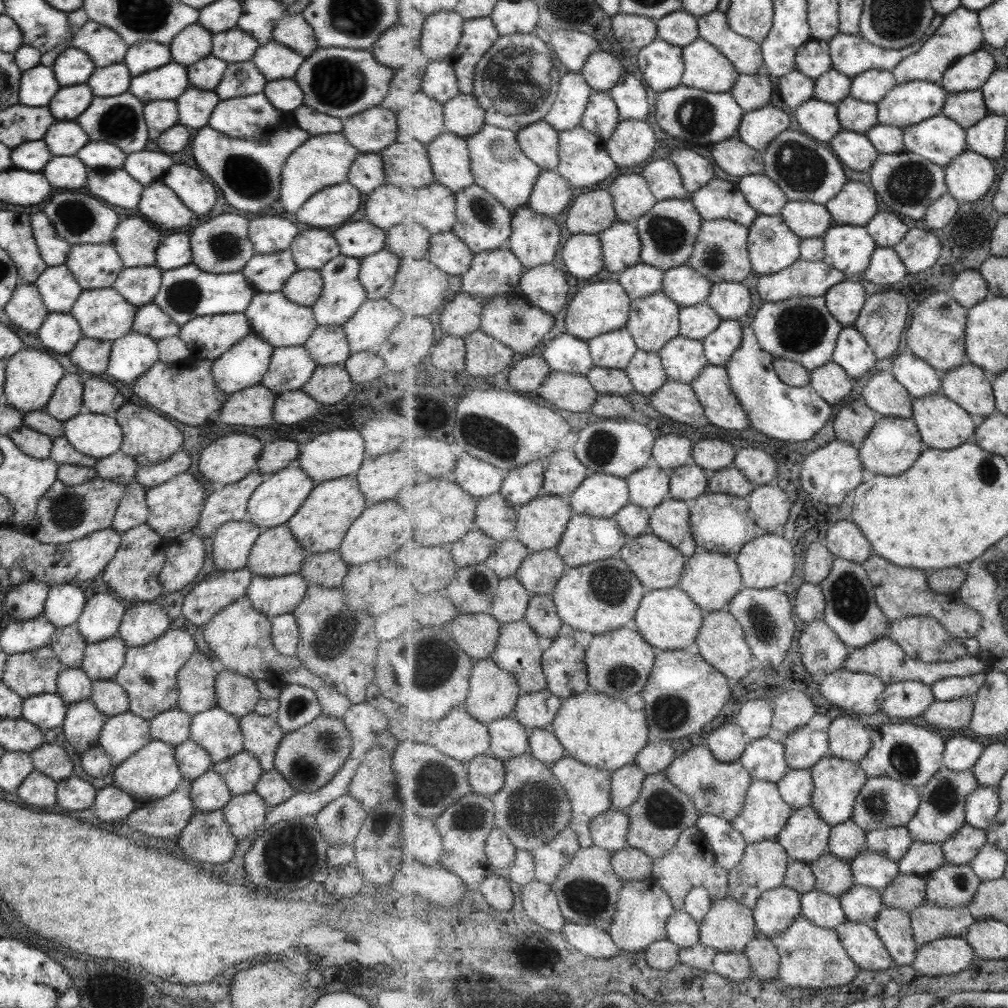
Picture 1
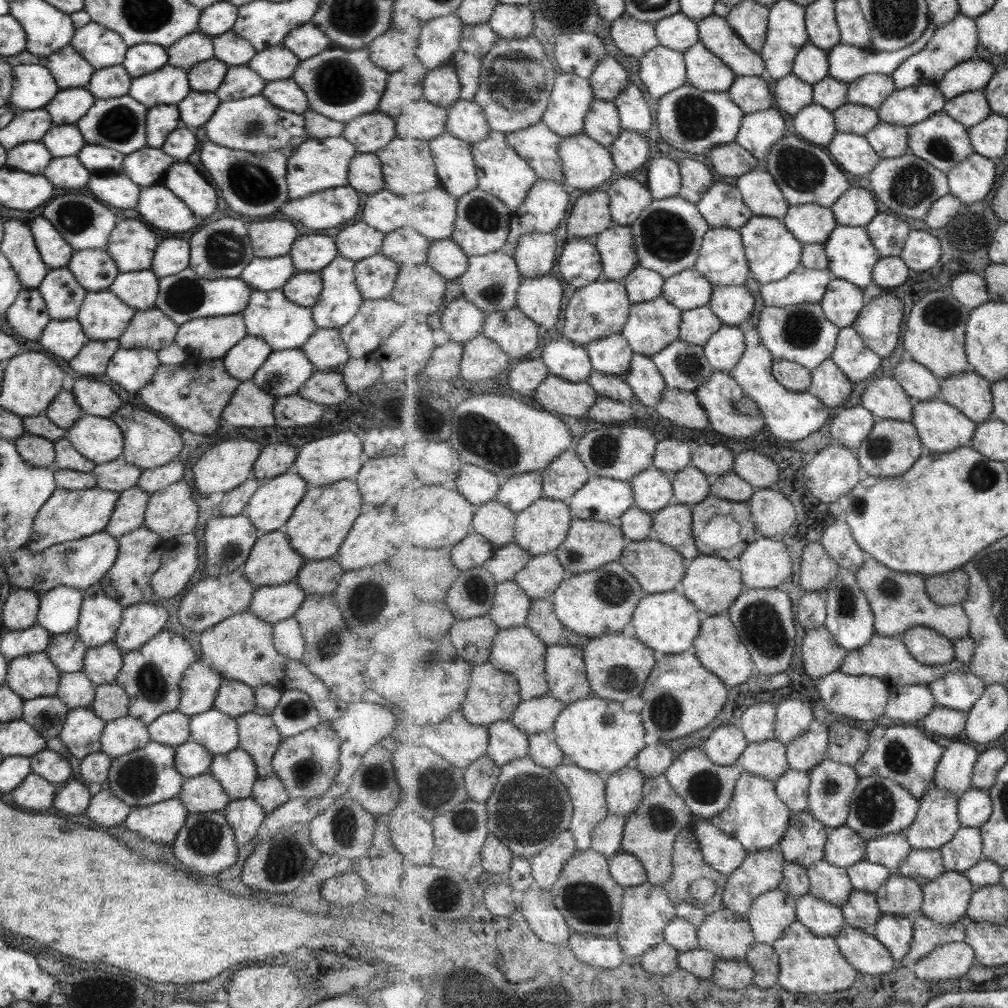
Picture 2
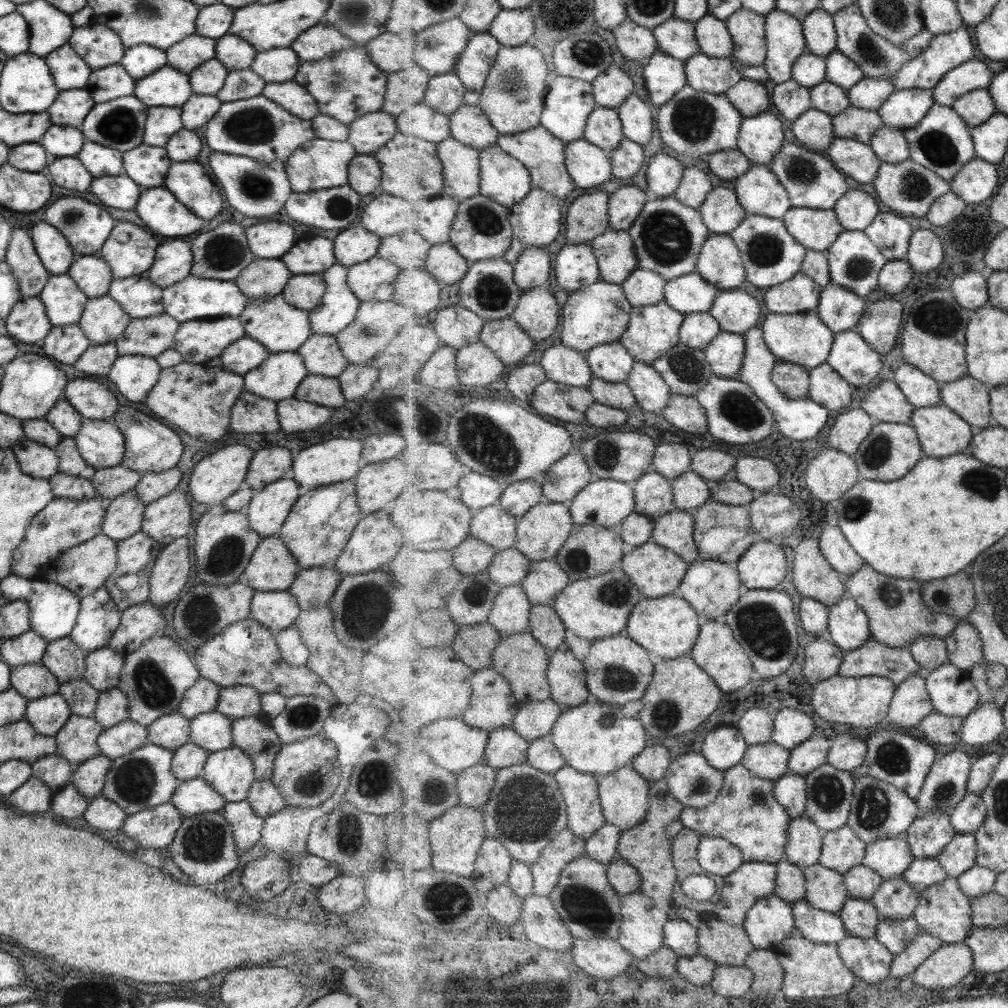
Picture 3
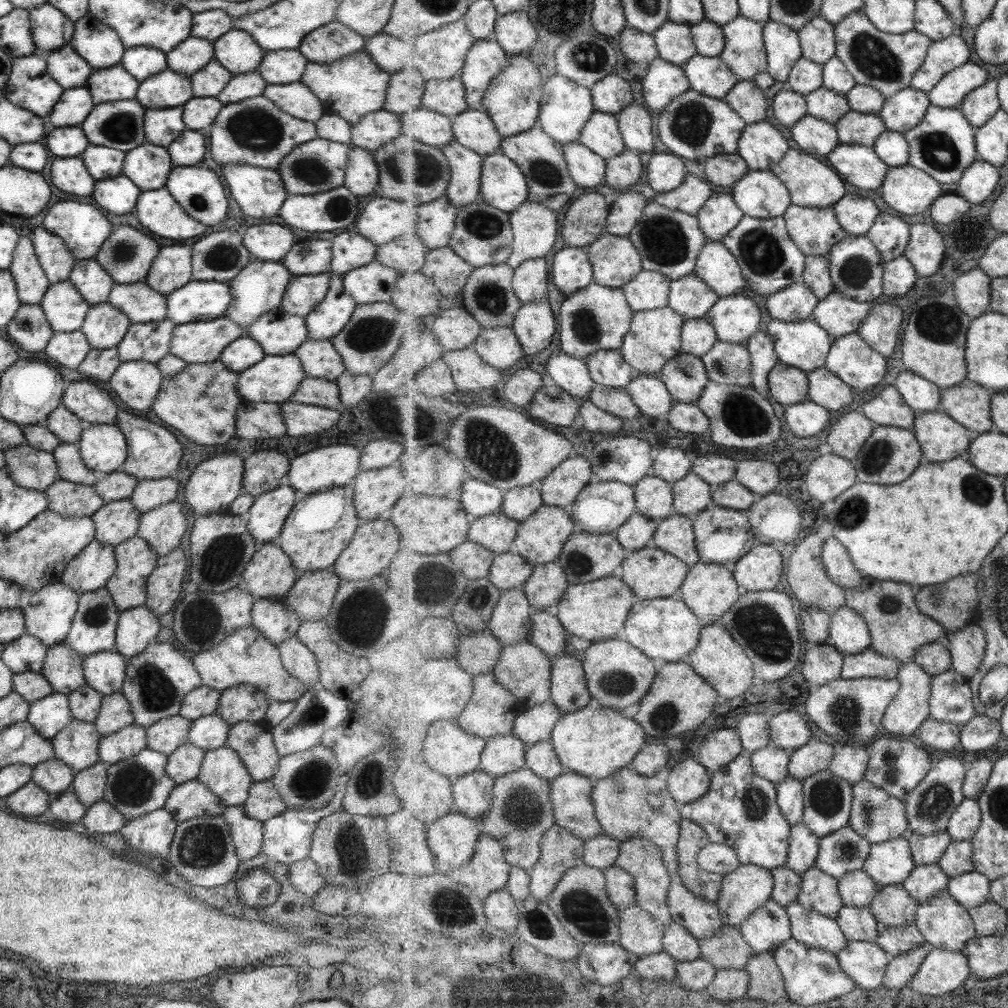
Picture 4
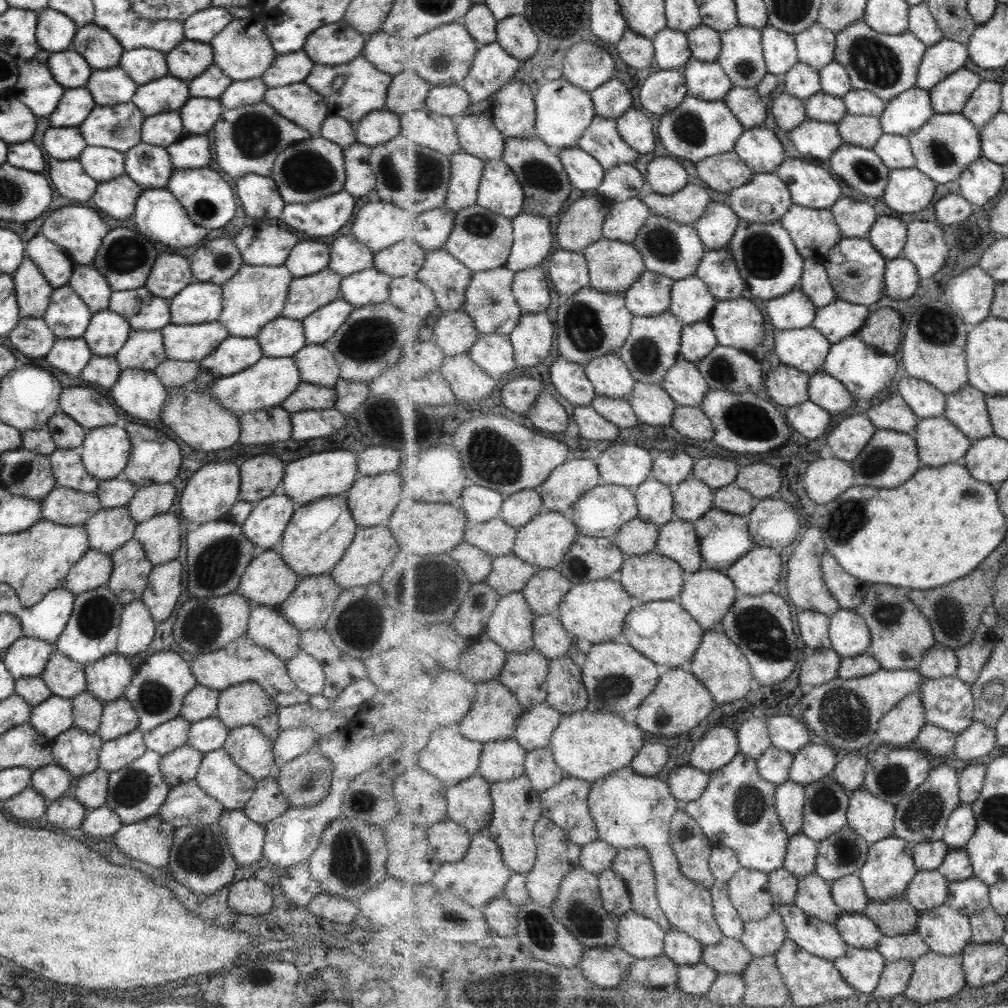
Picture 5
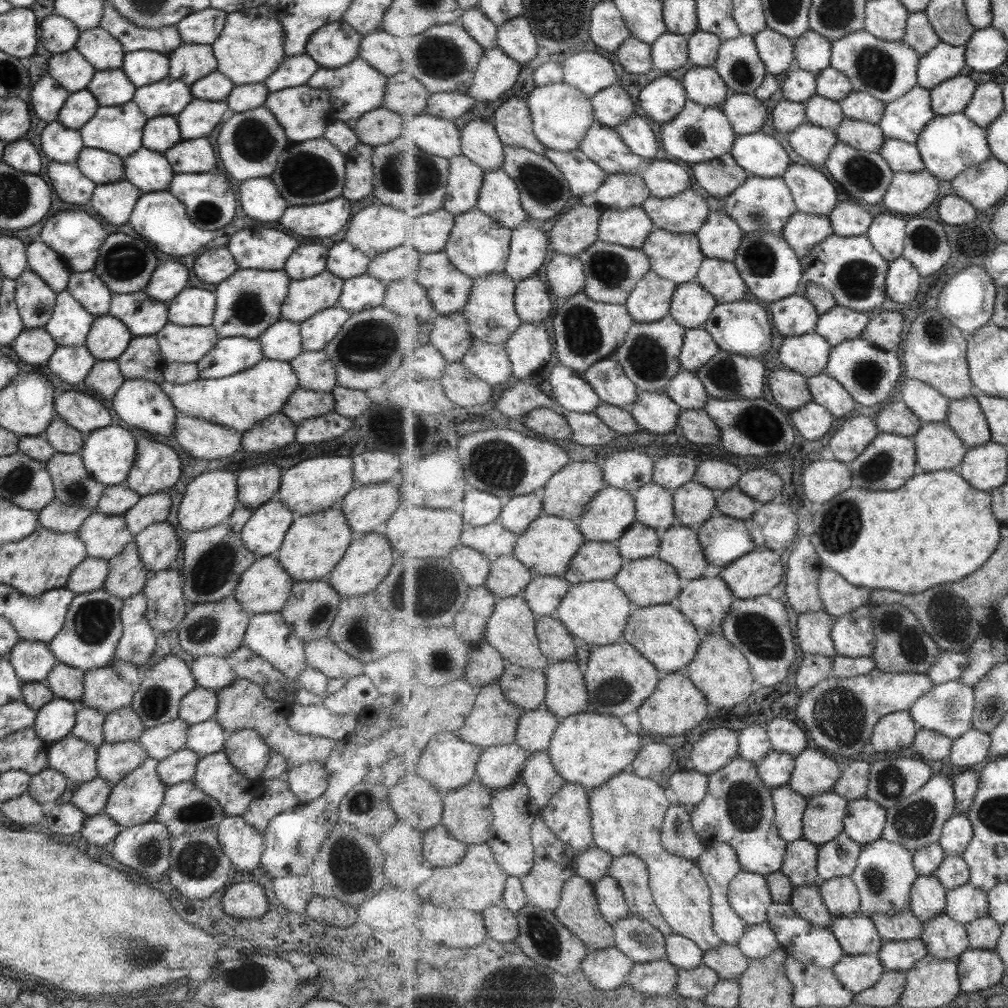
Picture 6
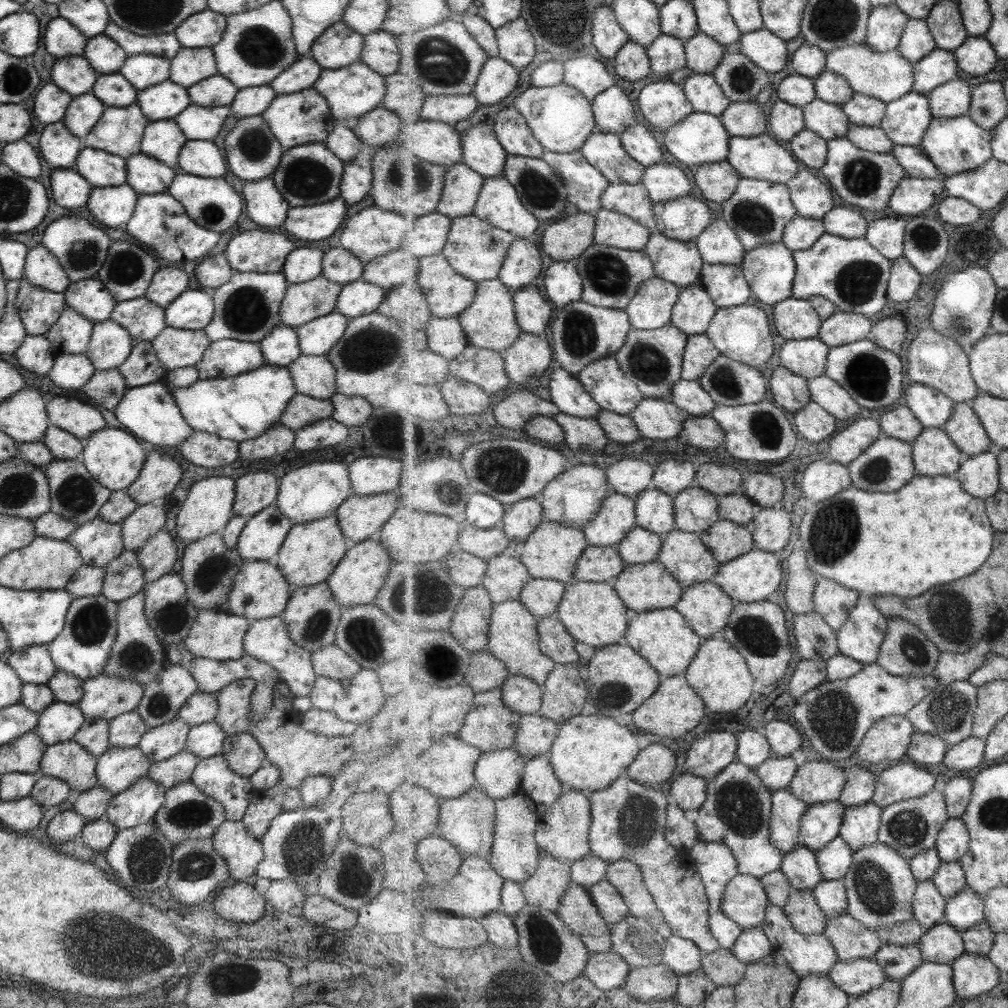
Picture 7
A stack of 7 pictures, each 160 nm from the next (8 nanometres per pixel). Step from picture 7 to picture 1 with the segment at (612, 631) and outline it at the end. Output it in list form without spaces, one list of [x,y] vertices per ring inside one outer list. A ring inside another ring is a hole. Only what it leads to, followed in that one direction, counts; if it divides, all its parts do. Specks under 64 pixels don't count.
[[[619,556],[585,566],[567,568],[551,594],[565,624],[593,635],[626,627],[635,618],[648,589]]]

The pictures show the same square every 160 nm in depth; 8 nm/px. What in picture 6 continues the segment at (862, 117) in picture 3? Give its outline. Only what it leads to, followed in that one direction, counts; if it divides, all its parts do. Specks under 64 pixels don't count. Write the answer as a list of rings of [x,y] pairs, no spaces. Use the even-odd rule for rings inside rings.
[[[847,117],[836,133],[841,142],[871,152],[880,152],[887,137],[879,125]]]

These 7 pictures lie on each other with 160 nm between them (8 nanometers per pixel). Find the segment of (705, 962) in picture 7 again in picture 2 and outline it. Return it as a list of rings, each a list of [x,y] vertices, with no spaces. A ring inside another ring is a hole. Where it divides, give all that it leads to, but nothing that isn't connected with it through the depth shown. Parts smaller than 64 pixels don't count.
[[[724,907],[717,912],[708,914],[705,922],[698,926],[699,947],[714,952],[727,960],[746,960],[751,947],[757,941],[747,916]]]

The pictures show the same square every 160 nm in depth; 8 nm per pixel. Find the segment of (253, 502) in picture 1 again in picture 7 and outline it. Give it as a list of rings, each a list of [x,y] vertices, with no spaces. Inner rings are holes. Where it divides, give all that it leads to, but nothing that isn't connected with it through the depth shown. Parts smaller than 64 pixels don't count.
[[[271,504],[246,520],[236,542],[236,552],[248,561],[274,561],[291,528],[288,518]]]

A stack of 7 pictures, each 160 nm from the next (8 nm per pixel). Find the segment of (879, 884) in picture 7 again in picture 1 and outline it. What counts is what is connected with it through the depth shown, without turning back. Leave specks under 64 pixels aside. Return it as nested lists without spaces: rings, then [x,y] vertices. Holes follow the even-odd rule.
[[[891,826],[868,831],[867,848],[899,862],[914,841],[907,827]]]

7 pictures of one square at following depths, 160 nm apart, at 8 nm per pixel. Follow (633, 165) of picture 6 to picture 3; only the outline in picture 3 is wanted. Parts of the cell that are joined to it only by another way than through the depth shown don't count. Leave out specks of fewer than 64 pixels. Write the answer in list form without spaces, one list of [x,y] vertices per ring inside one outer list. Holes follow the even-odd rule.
[[[597,106],[589,117],[584,138],[607,152],[619,148],[620,142],[626,137],[622,118],[617,109]]]

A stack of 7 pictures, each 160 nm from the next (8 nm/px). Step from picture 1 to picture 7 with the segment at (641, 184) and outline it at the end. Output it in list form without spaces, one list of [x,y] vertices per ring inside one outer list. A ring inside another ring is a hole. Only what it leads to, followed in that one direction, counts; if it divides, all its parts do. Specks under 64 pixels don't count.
[[[602,208],[596,218],[596,244],[625,250],[643,250],[650,241],[652,232],[647,226],[619,211]]]

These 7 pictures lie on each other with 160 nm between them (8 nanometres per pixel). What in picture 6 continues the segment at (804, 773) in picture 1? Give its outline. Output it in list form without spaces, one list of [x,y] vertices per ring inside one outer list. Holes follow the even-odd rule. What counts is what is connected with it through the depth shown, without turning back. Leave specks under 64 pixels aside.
[[[790,785],[775,787],[773,793],[779,834],[789,843],[801,839],[804,836],[808,798]]]

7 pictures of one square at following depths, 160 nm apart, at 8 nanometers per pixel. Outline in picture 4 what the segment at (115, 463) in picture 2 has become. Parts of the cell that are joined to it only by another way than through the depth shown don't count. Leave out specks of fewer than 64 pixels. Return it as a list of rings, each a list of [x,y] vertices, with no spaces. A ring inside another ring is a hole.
[[[119,469],[98,476],[96,483],[92,486],[94,491],[102,498],[104,503],[127,499],[133,492],[137,479],[125,474]]]

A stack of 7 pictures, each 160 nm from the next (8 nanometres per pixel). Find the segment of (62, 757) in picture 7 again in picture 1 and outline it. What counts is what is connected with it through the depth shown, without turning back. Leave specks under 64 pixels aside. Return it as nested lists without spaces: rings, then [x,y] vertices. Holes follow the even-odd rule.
[[[89,699],[67,705],[62,722],[66,742],[77,754],[98,747],[99,731],[107,719]]]

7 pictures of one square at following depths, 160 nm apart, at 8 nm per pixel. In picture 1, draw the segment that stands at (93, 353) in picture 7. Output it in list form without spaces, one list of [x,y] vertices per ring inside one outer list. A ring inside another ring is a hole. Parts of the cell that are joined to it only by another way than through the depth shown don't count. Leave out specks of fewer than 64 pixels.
[[[103,288],[81,292],[68,313],[72,318],[75,318],[82,337],[113,341],[130,332],[135,311],[136,307],[127,303],[114,289]]]

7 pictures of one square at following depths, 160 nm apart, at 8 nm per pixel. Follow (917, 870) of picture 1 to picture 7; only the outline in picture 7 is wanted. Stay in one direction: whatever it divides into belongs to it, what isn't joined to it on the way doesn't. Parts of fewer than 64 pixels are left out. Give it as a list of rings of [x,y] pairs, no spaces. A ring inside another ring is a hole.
[[[933,880],[918,882],[914,896],[914,918],[928,930],[946,920],[945,898]]]

